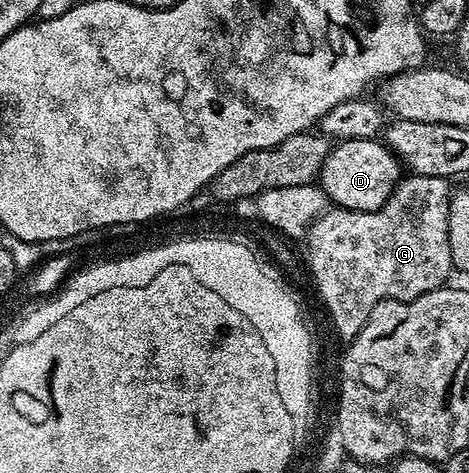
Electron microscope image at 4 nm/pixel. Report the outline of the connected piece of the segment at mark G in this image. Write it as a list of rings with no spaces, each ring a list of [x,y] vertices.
[[[407,174],[400,179],[399,184],[393,190],[393,194],[377,210],[372,212],[350,212],[348,208],[338,206],[328,207],[325,211],[316,216],[307,229],[305,243],[307,252],[311,255],[311,276],[315,279],[315,288],[319,291],[319,296],[323,299],[323,304],[327,307],[327,312],[331,315],[331,324],[344,336],[344,341],[350,342],[355,339],[356,334],[365,326],[373,306],[377,306],[383,300],[412,300],[421,294],[429,294],[433,290],[444,287],[447,280],[453,276],[453,265],[451,262],[451,251],[449,250],[449,214],[451,213],[451,197],[453,188],[450,188],[448,177],[446,176],[416,176]]]

